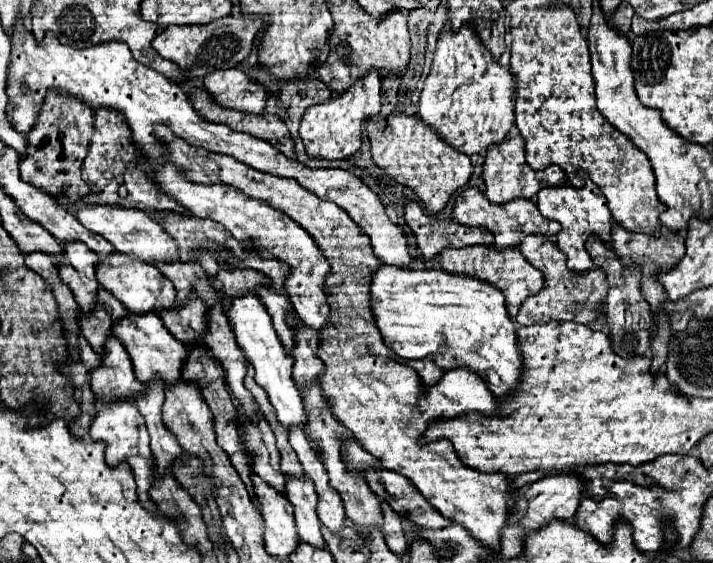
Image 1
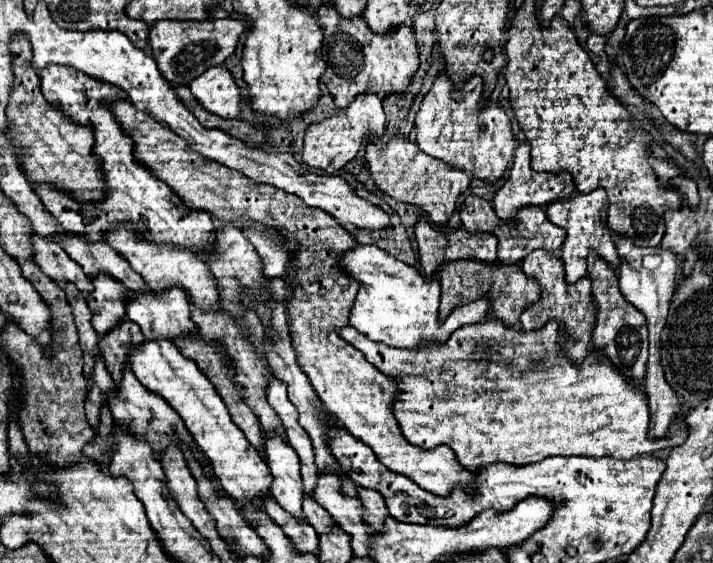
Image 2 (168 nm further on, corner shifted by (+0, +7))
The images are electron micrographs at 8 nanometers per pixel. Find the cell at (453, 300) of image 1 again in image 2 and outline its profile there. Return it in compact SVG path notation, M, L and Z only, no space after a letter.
M356 246L346 250L338 260L338 266L360 284L358 296L350 310L350 326L368 338L394 348L418 348L418 344L442 342L456 328L484 320L486 310L490 308L490 300L482 298L454 308L446 322L440 322L440 282L436 278L422 278L416 268L396 260L378 246Z

